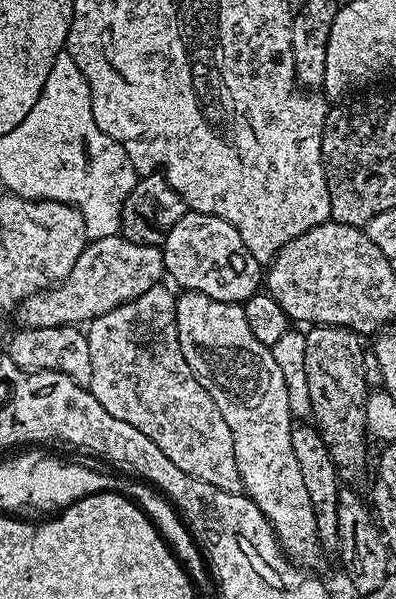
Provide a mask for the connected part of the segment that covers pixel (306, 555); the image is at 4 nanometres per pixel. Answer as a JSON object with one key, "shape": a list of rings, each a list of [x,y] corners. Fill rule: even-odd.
{"shape":[[[184,291],[176,299],[176,326],[178,343],[182,347],[182,355],[186,355],[186,363],[190,363],[190,371],[194,371],[198,383],[206,387],[210,399],[218,403],[218,411],[222,411],[222,419],[226,419],[226,427],[230,427],[234,459],[238,463],[238,475],[242,475],[244,493],[256,504],[258,511],[266,515],[285,554],[301,566],[312,567],[322,554],[322,546],[318,539],[318,527],[314,527],[310,495],[304,486],[302,471],[298,467],[298,459],[294,459],[294,447],[290,443],[294,414],[290,407],[290,395],[286,395],[282,367],[274,363],[271,348],[258,343],[258,339],[250,335],[243,304]]]}

